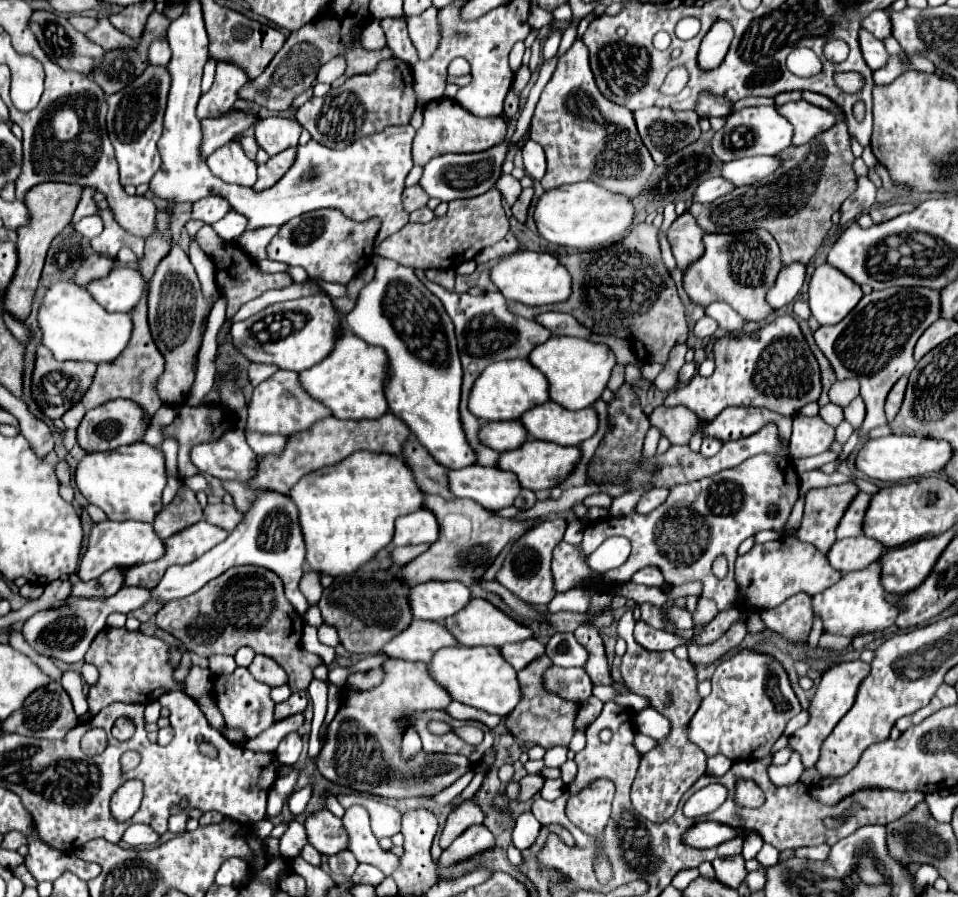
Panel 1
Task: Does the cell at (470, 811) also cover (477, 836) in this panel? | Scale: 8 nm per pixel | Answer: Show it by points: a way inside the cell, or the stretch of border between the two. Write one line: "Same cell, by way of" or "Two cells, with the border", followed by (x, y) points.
Two cells, with the border (444, 850), (446, 850), (458, 837), (461, 837), (467, 830), (469, 830), (470, 827), (481, 826), (483, 824)

